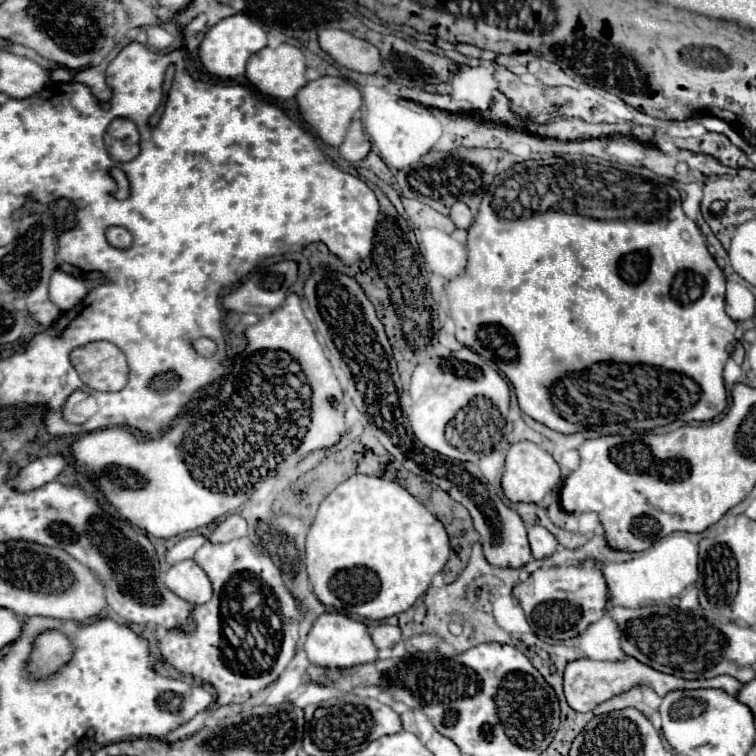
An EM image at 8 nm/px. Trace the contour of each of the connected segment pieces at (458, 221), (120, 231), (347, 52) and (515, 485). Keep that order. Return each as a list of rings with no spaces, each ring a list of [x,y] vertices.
[[[456,202],[456,204],[452,206],[450,218],[452,218],[452,222],[454,222],[454,226],[456,226],[456,228],[464,228],[464,230],[466,230],[466,228],[470,226],[470,222],[472,222],[472,212],[468,210],[468,206],[466,206],[466,204]]]
[[[120,226],[108,228],[106,236],[108,236],[108,242],[116,248],[128,248],[132,244],[132,234],[126,228],[120,228]]]
[[[322,30],[318,38],[322,50],[328,52],[340,66],[360,74],[376,74],[382,70],[382,56],[374,44],[354,38],[342,30]]]
[[[516,442],[510,446],[508,456],[506,456],[506,468],[502,474],[502,490],[504,496],[510,502],[542,502],[546,498],[546,494],[550,494],[550,490],[558,484],[560,480],[560,468],[554,462],[554,458],[550,454],[546,454],[544,450],[540,450],[534,442]]]

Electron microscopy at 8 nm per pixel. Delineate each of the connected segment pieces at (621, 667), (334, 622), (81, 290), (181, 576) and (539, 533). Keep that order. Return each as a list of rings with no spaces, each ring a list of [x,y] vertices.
[[[630,656],[624,660],[618,660],[618,662],[578,658],[578,660],[568,662],[568,666],[564,668],[564,696],[566,696],[568,706],[578,712],[590,712],[590,710],[594,710],[594,706],[598,706],[618,694],[624,694],[626,690],[632,690],[634,686],[648,686],[658,696],[666,696],[672,690],[692,690],[692,688],[694,690],[696,688],[720,688],[720,690],[728,692],[730,696],[738,696],[738,690],[742,690],[742,684],[730,676],[718,676],[718,678],[708,678],[708,680],[684,680],[678,676],[656,672],[650,666],[638,662],[636,658],[630,658]]]
[[[324,612],[318,616],[318,620],[312,624],[310,632],[304,638],[304,652],[308,654],[308,660],[318,666],[328,666],[328,668],[350,668],[356,664],[366,664],[376,660],[378,652],[376,646],[372,644],[370,634],[366,632],[366,626],[346,614],[340,612]]]
[[[54,270],[52,278],[50,278],[50,300],[60,310],[74,308],[86,296],[86,292],[88,290],[80,278],[70,276],[62,270]]]
[[[180,564],[180,570],[168,570],[166,586],[192,604],[204,604],[212,598],[212,584],[198,564]]]
[[[532,526],[528,530],[528,542],[530,542],[532,556],[538,558],[538,560],[550,558],[558,548],[558,542],[554,540],[554,536],[542,526]]]

